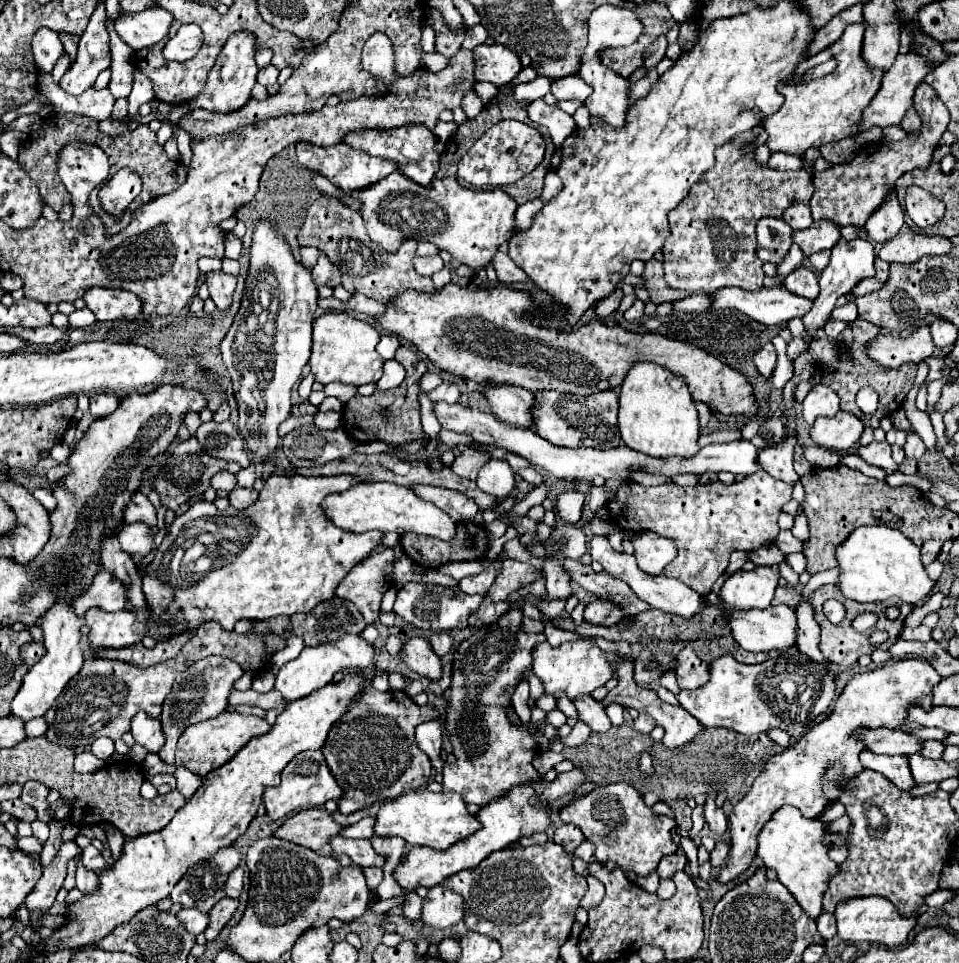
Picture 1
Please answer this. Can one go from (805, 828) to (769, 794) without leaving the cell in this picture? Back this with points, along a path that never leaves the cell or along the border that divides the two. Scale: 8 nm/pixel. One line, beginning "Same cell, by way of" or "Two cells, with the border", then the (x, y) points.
Two cells, with the border (756, 855), (758, 834), (777, 809), (790, 805), (800, 809), (804, 816), (819, 818)

